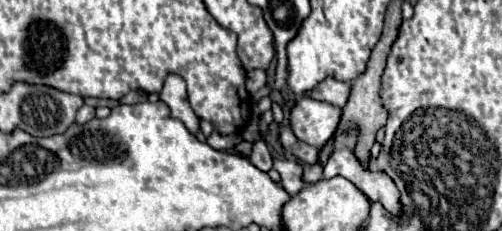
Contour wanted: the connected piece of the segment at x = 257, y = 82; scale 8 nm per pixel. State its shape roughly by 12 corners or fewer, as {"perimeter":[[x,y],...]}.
{"perimeter":[[264,70],[247,74],[246,89],[255,93],[267,83]]}

